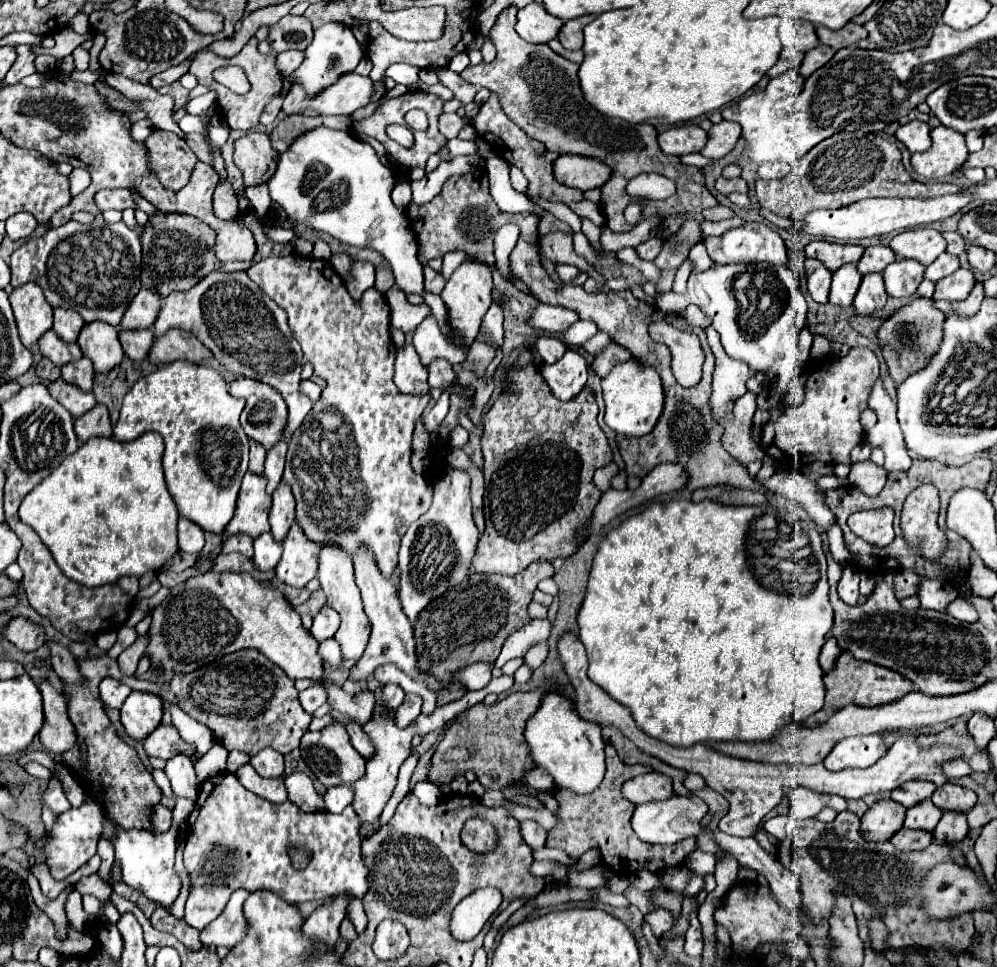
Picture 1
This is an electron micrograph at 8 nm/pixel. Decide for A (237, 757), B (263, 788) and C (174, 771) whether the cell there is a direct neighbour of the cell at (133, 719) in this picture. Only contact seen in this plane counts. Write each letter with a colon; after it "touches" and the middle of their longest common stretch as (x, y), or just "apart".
A: apart
B: apart
C: apart

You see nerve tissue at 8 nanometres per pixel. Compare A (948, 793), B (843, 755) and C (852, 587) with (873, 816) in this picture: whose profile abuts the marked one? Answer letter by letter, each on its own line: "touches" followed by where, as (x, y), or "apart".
A: apart
B: apart
C: apart

